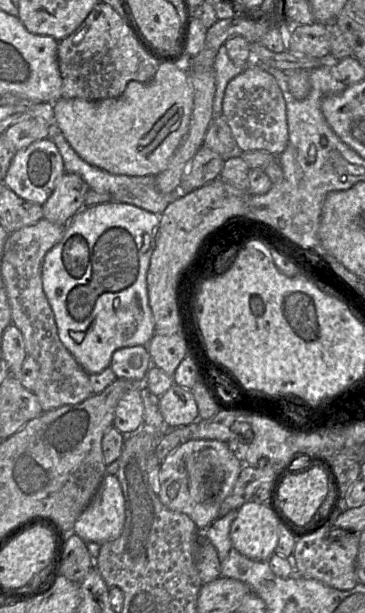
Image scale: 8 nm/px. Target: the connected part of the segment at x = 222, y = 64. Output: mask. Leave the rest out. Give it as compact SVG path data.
M221 45L218 49L214 60L215 72L215 94L213 99L213 113L221 115L223 107L223 98L228 82L240 74L250 62L233 62L228 56L225 45Z

